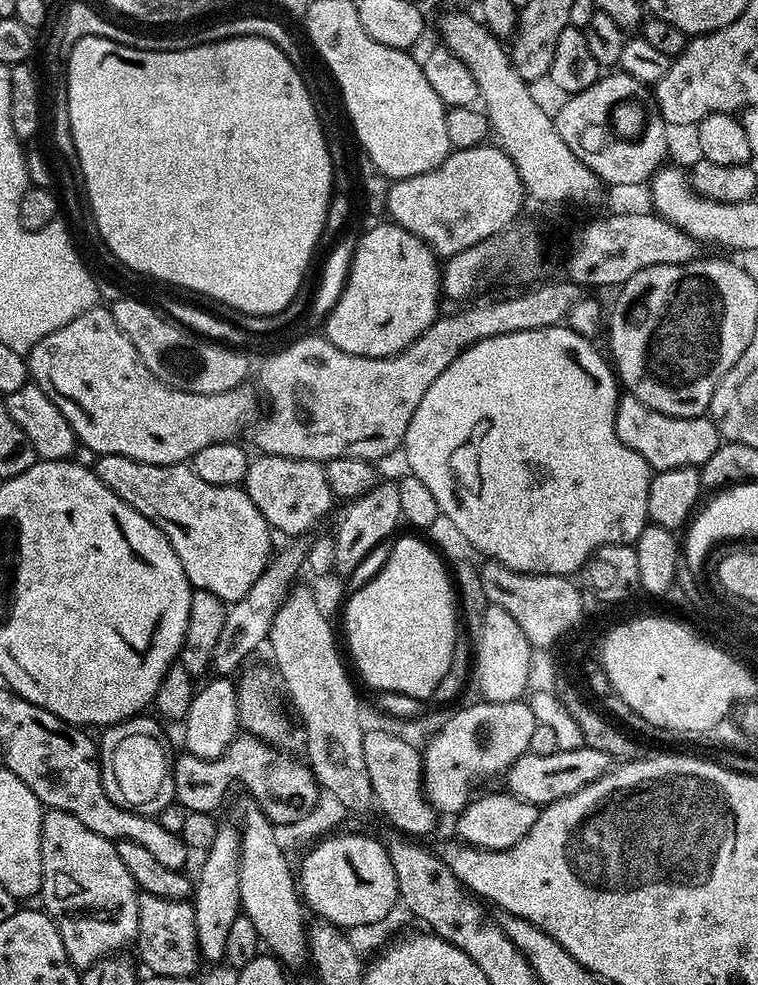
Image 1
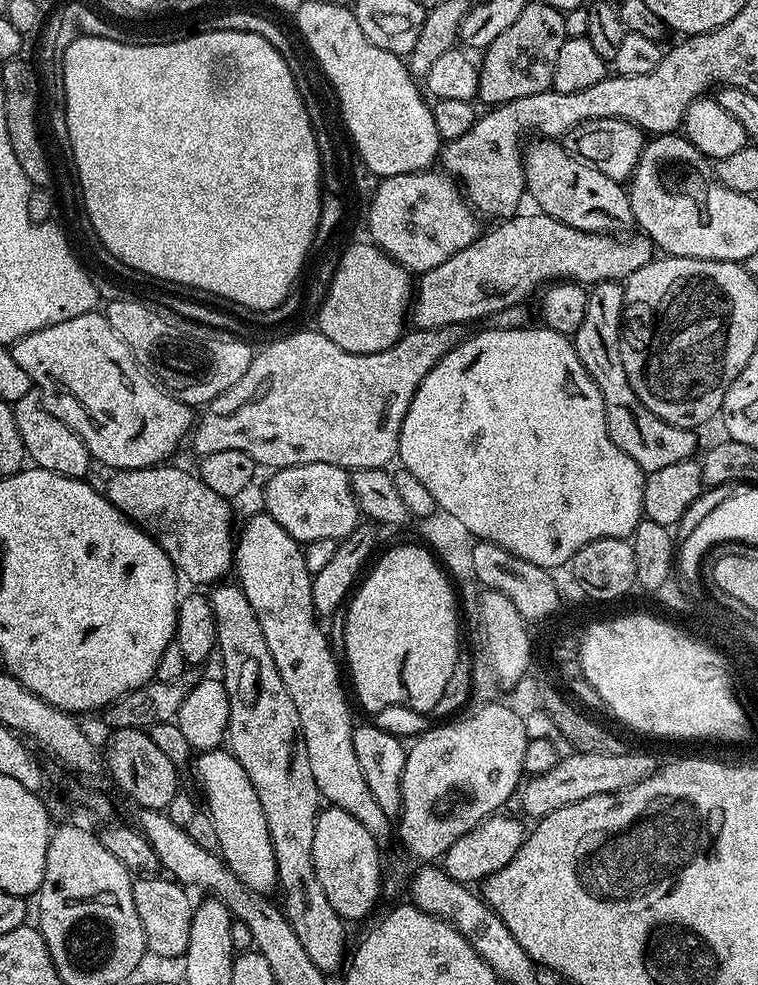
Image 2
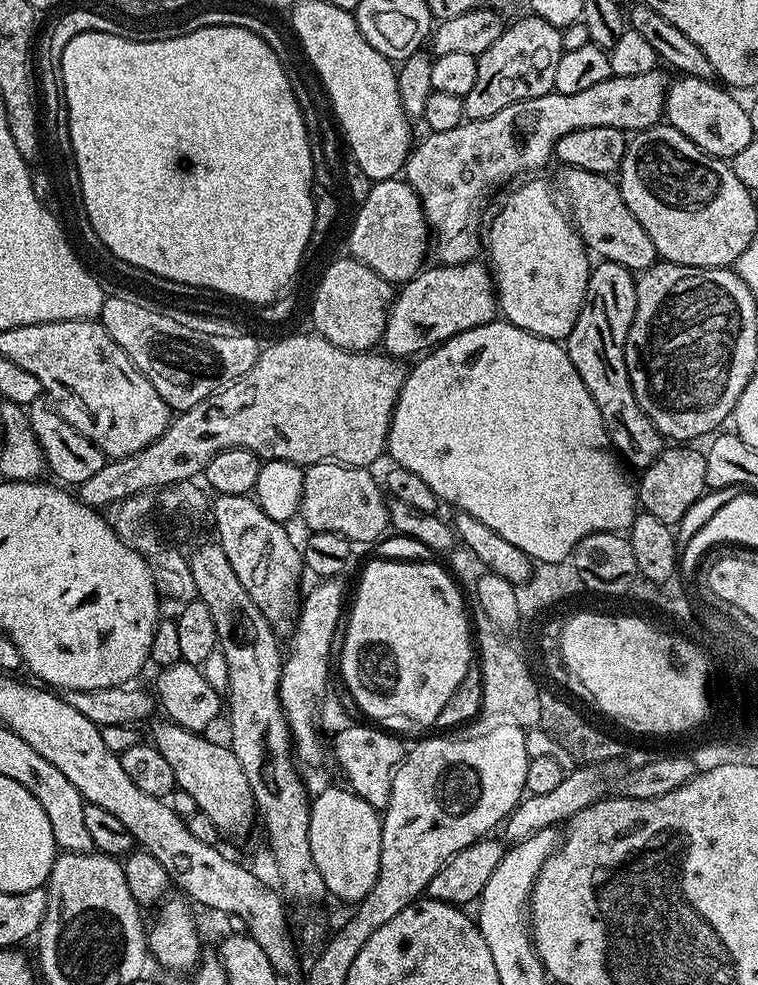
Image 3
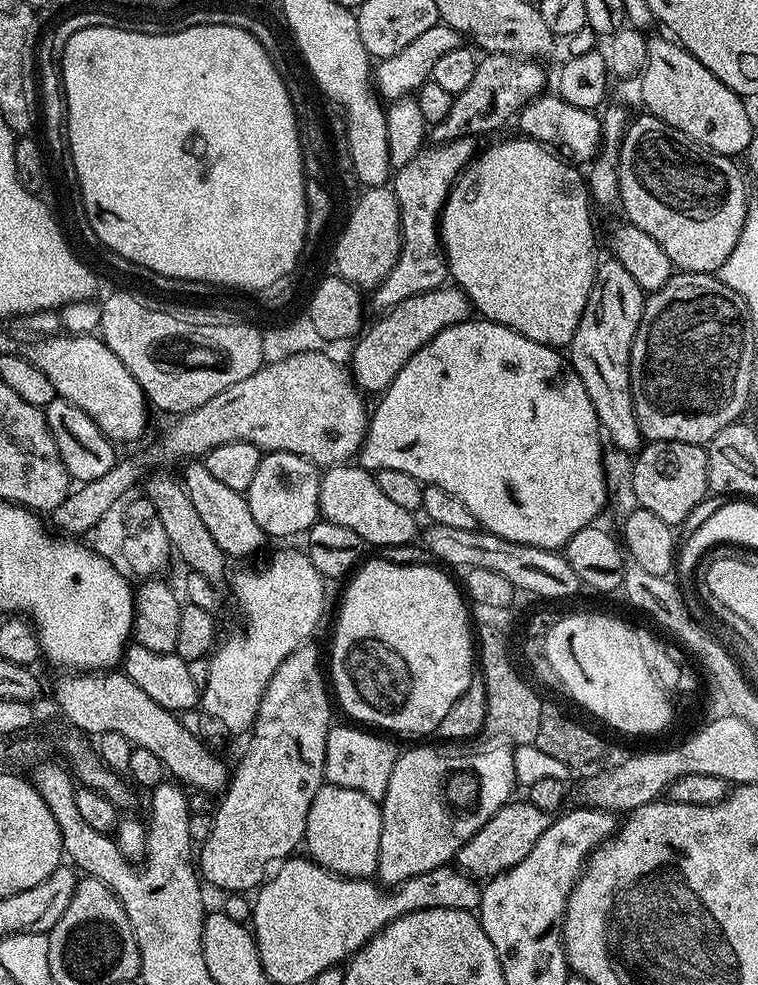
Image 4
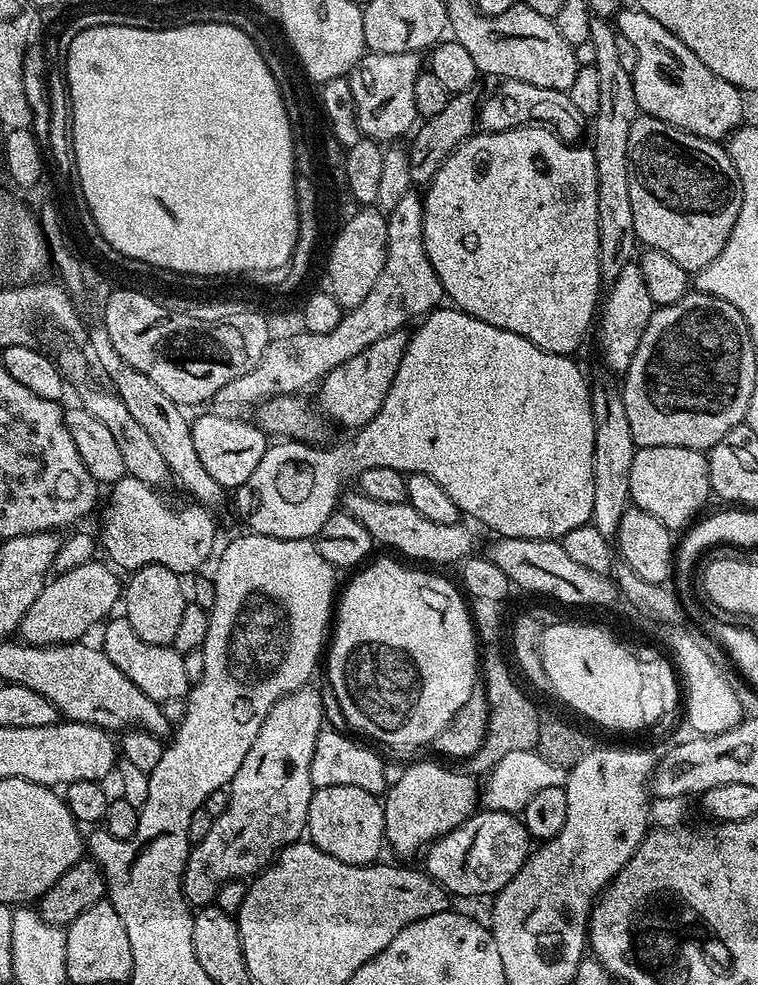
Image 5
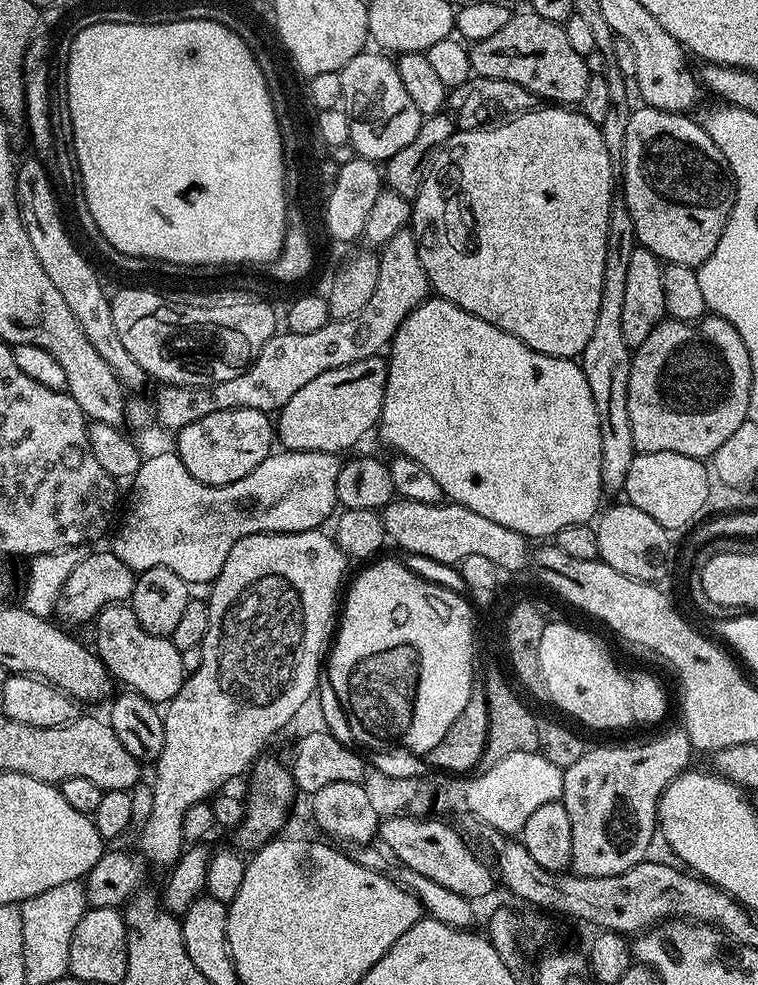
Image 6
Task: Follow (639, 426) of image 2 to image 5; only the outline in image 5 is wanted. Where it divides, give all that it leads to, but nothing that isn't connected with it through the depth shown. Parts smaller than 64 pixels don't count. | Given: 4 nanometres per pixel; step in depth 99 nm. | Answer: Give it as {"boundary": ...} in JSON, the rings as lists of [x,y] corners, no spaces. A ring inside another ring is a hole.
{"boundary":[[[633,262],[623,268],[622,274],[607,289],[598,308],[598,332],[600,328],[600,348],[604,351],[604,360],[608,368],[617,374],[628,371],[630,362],[638,350],[638,342],[642,342],[642,334],[646,334],[646,326],[650,322],[654,305],[650,298],[650,290],[646,290],[646,278],[642,278],[639,263]]]}

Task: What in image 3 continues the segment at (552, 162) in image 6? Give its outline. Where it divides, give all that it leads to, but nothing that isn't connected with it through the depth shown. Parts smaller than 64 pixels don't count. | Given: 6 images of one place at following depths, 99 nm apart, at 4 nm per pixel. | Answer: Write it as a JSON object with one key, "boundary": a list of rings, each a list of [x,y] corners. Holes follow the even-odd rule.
{"boundary":[[[528,178],[523,181],[524,184],[500,209],[496,212],[496,217],[492,220],[492,225],[487,225],[486,228],[486,263],[492,274],[492,283],[496,290],[496,302],[498,305],[498,312],[503,319],[508,323],[518,326],[522,330],[526,330],[530,334],[535,336],[541,336],[547,340],[555,340],[557,342],[567,341],[568,336],[574,330],[574,326],[578,322],[578,314],[582,310],[584,305],[584,299],[586,298],[586,286],[588,285],[588,273],[590,271],[590,253],[584,246],[584,239],[576,232],[576,227],[573,226],[571,219],[566,215],[563,207],[559,208],[556,205],[557,197],[554,195],[554,188],[547,184],[544,180],[536,180],[540,178]]]}

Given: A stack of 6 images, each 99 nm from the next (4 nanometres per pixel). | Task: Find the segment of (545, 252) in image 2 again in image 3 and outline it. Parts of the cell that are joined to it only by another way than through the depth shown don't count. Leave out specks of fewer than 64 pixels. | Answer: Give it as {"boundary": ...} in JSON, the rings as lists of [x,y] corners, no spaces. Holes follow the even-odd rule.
{"boundary":[[[487,263],[428,266],[395,293],[388,309],[382,348],[393,358],[416,358],[460,332],[490,323],[497,316],[496,290]]]}

